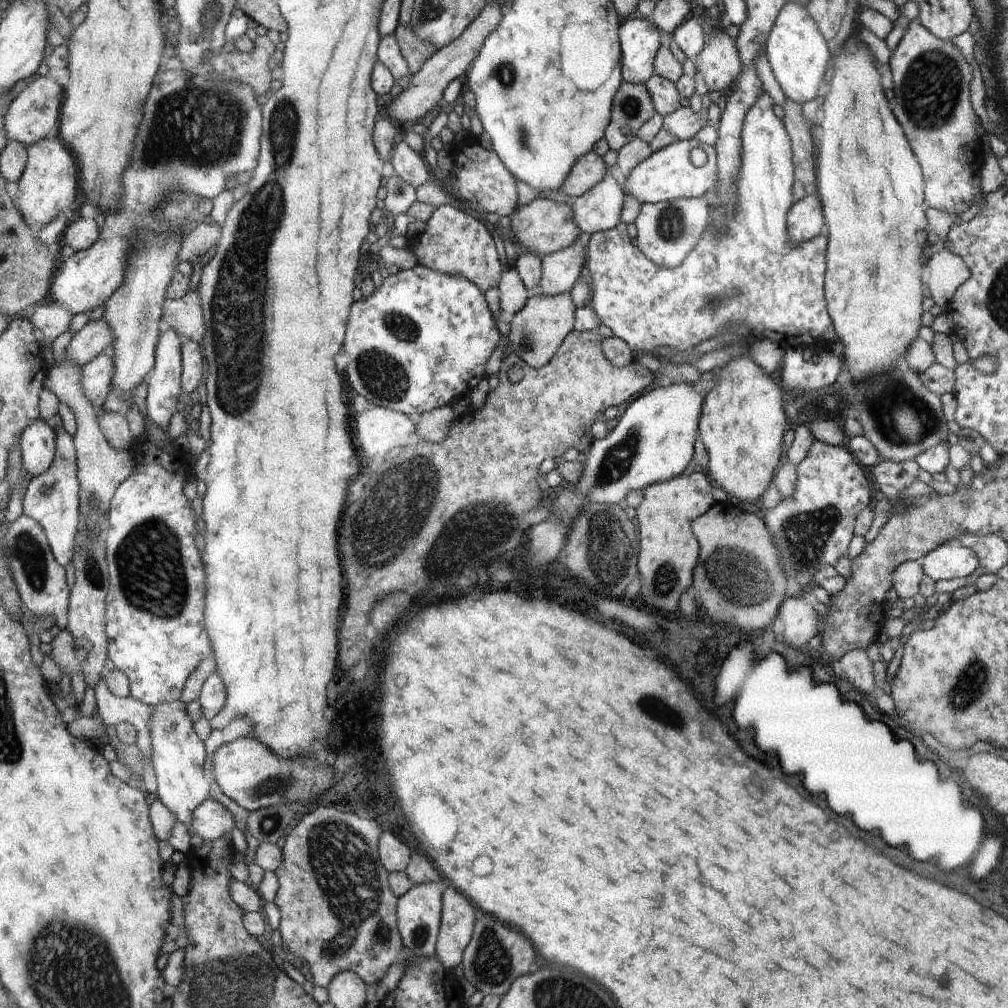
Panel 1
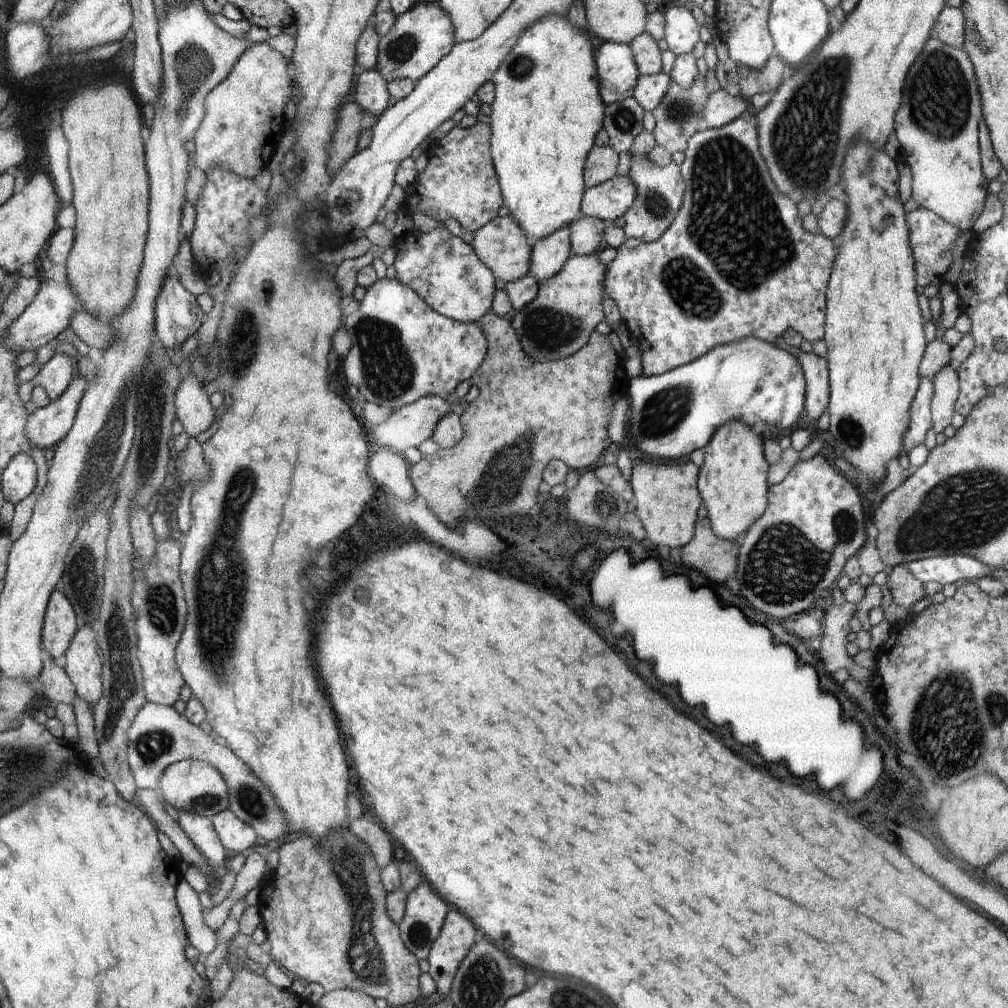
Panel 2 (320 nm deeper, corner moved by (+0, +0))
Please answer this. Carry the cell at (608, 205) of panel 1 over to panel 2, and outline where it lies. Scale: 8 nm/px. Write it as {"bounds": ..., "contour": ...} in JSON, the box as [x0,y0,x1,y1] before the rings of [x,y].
{"bounds":[528,226,571,283],"contour":[[[569,226],[536,242],[532,245],[528,275],[540,283],[557,275],[571,256],[570,244]]]}

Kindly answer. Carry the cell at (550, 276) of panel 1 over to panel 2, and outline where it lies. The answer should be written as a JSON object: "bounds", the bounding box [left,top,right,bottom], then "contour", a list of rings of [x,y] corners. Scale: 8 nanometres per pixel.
{"bounds":[569,217,606,256],"contour":[[[584,217],[579,221],[572,222],[569,226],[571,256],[586,256],[602,248],[605,225],[606,222],[602,219],[595,219],[594,217]]]}

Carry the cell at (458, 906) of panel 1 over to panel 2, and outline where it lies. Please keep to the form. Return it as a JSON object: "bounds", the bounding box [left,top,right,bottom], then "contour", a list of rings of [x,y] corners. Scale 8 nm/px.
{"bounds":[427,907,476,996],"contour":[[[450,907],[427,958],[430,976],[434,979],[437,990],[444,996],[449,995],[453,976],[476,943],[476,930],[475,924],[466,915]]]}

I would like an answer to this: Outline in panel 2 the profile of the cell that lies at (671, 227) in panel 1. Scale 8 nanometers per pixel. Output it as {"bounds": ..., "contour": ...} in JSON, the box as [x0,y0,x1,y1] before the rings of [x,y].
{"bounds":[622,154,685,243],"contour":[[[632,154],[628,176],[633,180],[636,198],[633,205],[623,214],[625,225],[622,230],[628,239],[651,243],[658,240],[673,223],[684,200],[685,182],[680,165],[671,161],[666,166],[657,166],[647,155]]]}

